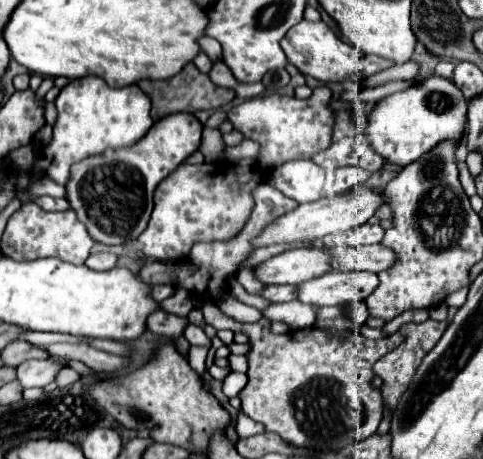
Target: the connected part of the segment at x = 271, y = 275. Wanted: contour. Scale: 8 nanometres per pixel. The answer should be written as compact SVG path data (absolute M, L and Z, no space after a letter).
M299 248L269 258L253 272L265 284L301 284L331 272L331 256L325 248Z

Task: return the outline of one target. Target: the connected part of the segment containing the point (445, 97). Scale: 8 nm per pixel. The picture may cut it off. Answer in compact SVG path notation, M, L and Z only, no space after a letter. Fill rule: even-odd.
M431 76L401 92L381 98L367 116L367 142L389 164L407 166L445 138L461 138L467 122L467 100L453 82Z

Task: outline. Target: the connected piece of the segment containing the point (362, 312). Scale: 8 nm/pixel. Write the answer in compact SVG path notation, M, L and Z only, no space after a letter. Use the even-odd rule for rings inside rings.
M355 302L355 304L349 304L347 306L347 318L353 320L355 324L365 324L365 320L369 318L369 312L367 312L367 304L365 302Z

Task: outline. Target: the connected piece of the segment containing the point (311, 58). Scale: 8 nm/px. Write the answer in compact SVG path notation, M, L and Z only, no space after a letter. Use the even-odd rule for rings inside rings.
M299 22L287 36L281 40L281 48L287 56L287 60L305 76L311 76L319 82L331 84L331 82L347 82L353 78L353 74L359 72L359 62L363 60L363 52L359 52L355 46L345 44L339 40L331 28L325 22Z

